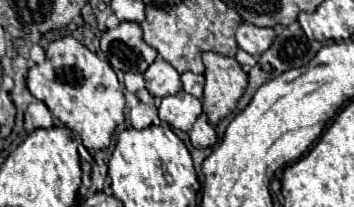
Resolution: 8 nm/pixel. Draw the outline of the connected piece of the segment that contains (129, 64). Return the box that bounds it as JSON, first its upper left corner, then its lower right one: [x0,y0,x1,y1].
[101,22,157,72]

